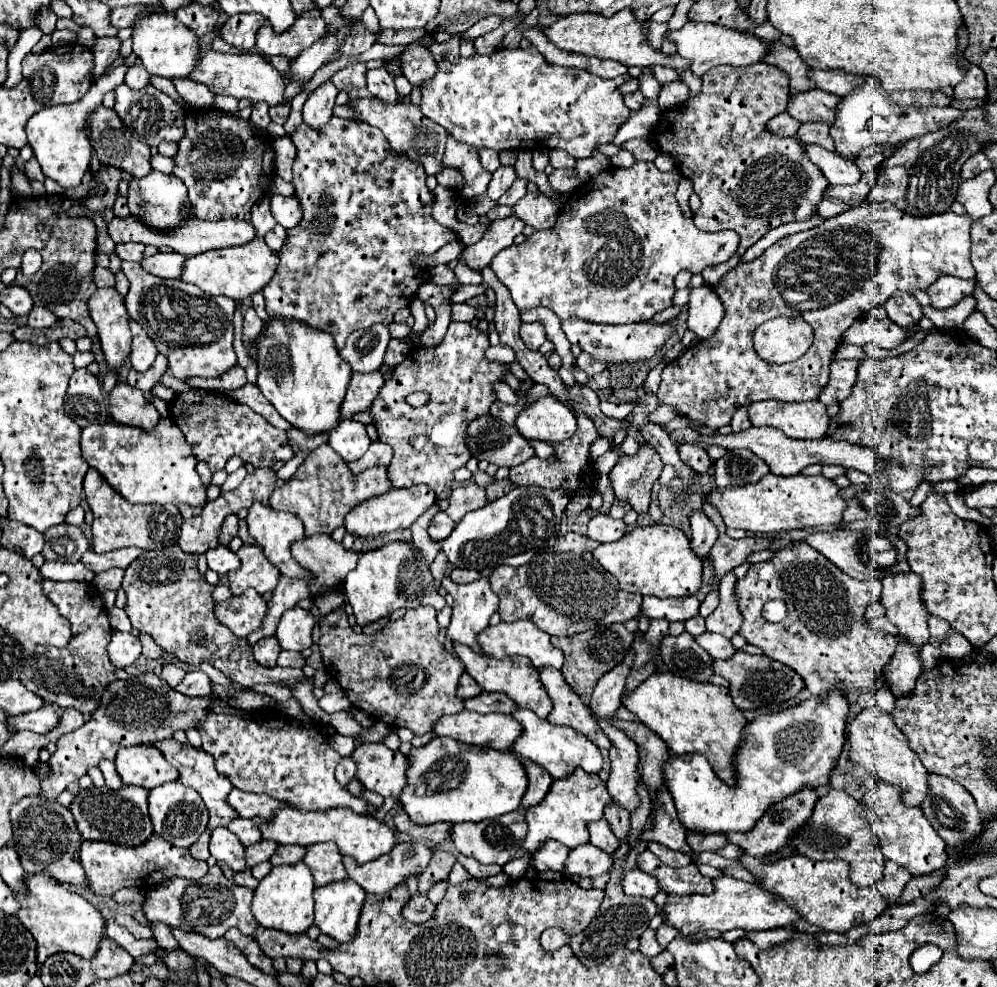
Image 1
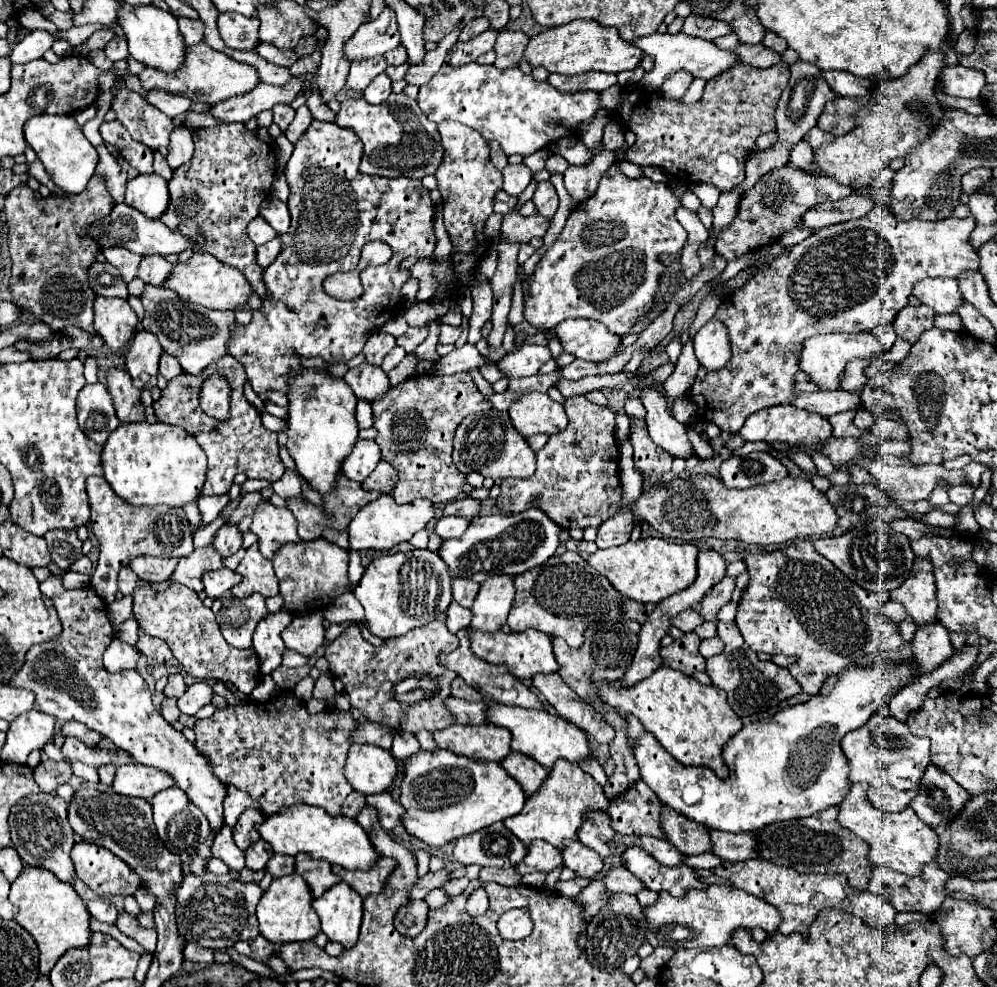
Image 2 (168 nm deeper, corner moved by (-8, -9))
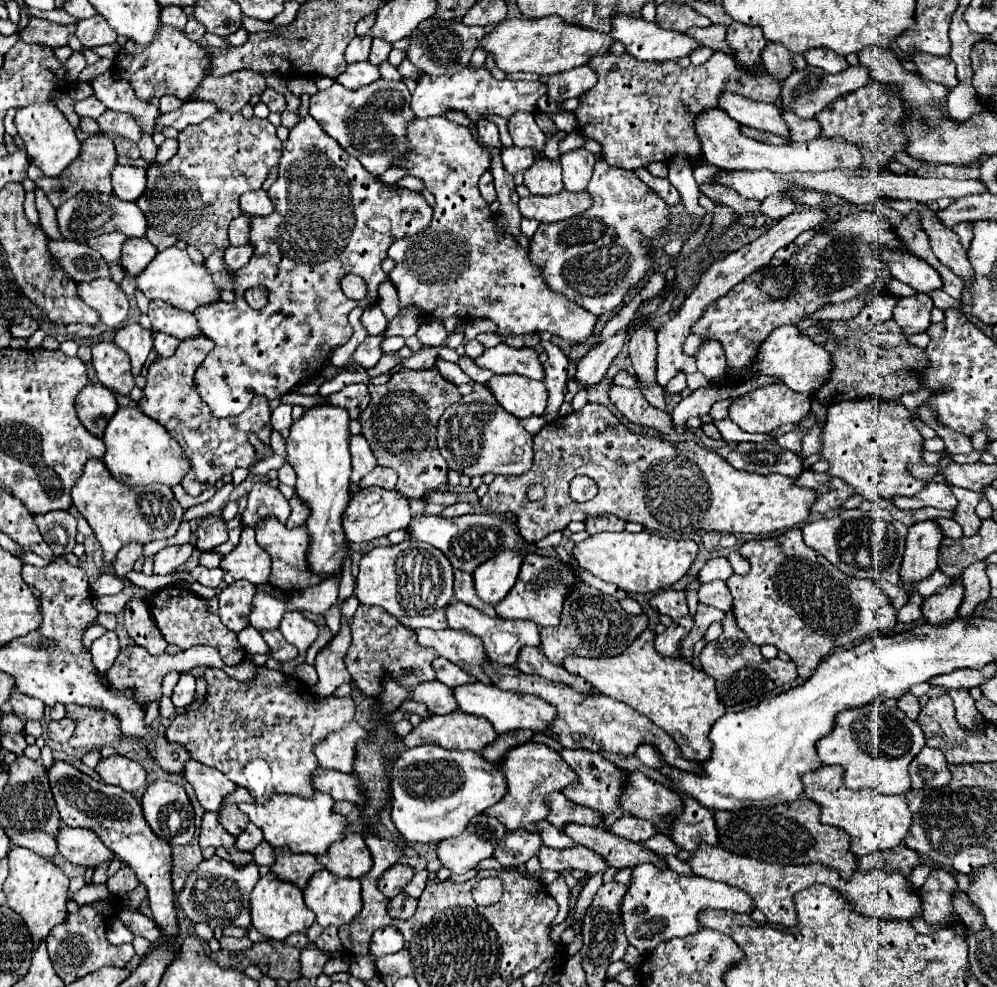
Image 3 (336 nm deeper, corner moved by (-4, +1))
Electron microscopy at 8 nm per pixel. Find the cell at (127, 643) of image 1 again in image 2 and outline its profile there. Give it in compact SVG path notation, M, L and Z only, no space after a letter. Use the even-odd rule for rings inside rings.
M114 638L112 644L104 652L104 668L108 672L134 670L138 658L140 658L140 652L136 646L130 646L130 644Z

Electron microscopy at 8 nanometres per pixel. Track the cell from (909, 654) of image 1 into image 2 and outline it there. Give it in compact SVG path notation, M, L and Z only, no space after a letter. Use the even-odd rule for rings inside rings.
M940 622L926 626L926 630L918 630L916 638L912 640L912 650L922 674L936 670L954 654L954 648L950 644L950 632L944 630Z

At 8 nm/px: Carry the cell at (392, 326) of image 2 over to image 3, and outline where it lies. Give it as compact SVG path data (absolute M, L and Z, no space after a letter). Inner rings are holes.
M370 306L370 308L366 308L364 314L362 314L362 322L364 322L368 334L384 332L386 326L388 326L388 318L386 318L384 312L380 310L380 306Z

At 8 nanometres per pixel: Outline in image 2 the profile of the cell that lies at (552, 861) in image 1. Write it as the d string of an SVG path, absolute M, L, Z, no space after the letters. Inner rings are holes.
M536 840L536 842L532 842L532 846L528 846L528 854L524 856L524 862L518 862L514 866L514 870L520 876L532 874L532 870L548 874L550 870L554 870L560 864L562 864L560 850L556 850L554 846L550 846L544 840Z

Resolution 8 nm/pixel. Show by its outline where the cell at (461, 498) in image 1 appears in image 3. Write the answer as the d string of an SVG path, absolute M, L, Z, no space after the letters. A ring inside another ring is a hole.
M436 490L436 492L430 492L426 496L426 512L436 516L440 514L446 506L450 504L456 504L458 502L458 494L452 492L452 490Z

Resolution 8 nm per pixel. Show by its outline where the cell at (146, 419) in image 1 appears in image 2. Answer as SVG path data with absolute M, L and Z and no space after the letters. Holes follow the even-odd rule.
M110 368L106 374L106 388L114 400L114 408L120 422L142 422L144 406L140 404L140 390L132 384L126 370Z

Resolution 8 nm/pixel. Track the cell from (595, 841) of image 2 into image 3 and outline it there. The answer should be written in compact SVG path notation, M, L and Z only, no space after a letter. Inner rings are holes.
M554 792L552 796L548 796L548 804L552 808L552 812L548 814L548 822L554 824L560 830L564 830L564 826L570 824L570 822L598 826L600 820L602 820L602 816L596 810L584 808L580 804L574 804L562 792Z

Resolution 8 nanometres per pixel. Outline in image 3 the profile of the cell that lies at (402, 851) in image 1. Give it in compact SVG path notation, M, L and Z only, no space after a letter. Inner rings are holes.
M348 832L340 844L332 844L324 856L316 856L318 862L336 876L362 878L374 864L372 854L360 834Z

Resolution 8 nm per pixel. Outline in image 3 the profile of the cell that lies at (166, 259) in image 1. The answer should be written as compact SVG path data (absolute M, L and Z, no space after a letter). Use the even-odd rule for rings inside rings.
M146 238L128 240L128 244L124 244L124 252L122 252L122 266L132 278L136 278L148 266L148 262L154 260L156 254L158 254L158 250Z

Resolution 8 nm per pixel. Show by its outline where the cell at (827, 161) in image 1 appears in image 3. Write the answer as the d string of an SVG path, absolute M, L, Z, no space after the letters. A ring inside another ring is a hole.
M724 94L720 96L720 108L738 124L746 124L764 132L772 132L784 140L790 140L790 128L782 120L776 104L754 102L736 94Z

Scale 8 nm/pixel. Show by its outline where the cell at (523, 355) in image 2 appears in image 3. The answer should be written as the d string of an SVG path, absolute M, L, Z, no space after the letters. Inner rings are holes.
M500 342L498 346L488 348L480 358L476 358L476 364L492 370L494 374L520 374L534 380L544 378L544 368L538 360L538 352L530 346L510 348Z

